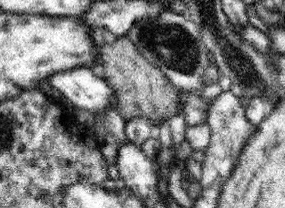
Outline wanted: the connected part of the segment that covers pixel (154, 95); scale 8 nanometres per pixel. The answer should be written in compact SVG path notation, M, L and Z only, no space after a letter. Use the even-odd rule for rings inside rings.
M122 36L116 37L112 45L105 43L102 46L102 65L104 78L116 94L116 109L125 120L147 118L147 121L159 127L164 119L169 120L181 113L184 103L180 100L180 89L174 87L172 80L161 68L150 63L130 39Z

